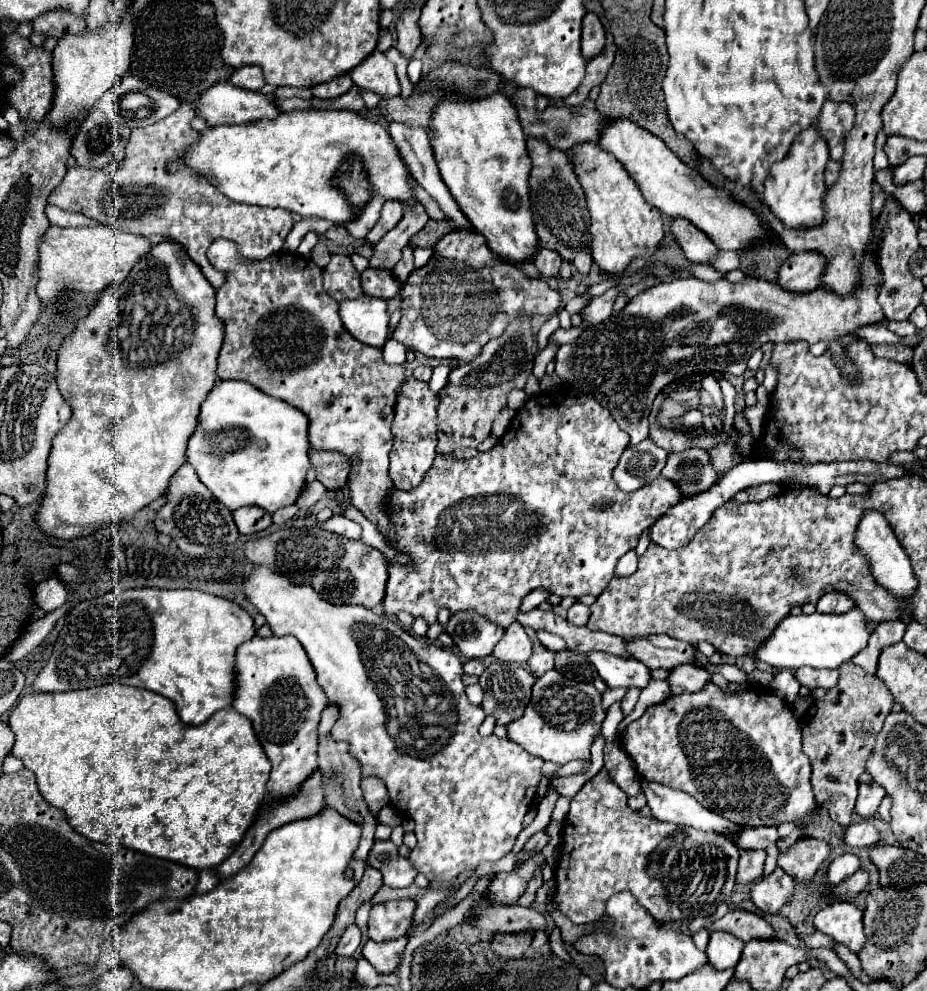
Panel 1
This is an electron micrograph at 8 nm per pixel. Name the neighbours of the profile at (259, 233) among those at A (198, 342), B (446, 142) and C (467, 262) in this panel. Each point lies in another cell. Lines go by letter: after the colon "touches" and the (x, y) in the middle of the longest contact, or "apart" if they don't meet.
A: touches (200, 270)
B: apart
C: apart

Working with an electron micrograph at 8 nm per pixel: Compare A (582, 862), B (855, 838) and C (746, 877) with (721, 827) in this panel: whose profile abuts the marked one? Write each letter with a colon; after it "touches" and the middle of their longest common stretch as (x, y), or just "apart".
A: touches (692, 827)
B: apart
C: apart

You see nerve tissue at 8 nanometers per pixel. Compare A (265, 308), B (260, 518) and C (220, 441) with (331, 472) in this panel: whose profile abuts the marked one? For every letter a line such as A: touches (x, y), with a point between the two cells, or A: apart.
A: touches (333, 450)
B: apart
C: touches (309, 458)

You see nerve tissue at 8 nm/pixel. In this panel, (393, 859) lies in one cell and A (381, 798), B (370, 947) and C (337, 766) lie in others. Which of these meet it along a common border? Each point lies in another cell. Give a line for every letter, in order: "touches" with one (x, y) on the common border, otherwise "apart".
A: apart
B: apart
C: touches (370, 849)

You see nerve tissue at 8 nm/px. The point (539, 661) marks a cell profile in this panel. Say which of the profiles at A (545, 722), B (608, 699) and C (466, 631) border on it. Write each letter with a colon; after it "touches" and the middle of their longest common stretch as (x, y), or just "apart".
A: touches (545, 672)
B: apart
C: apart

